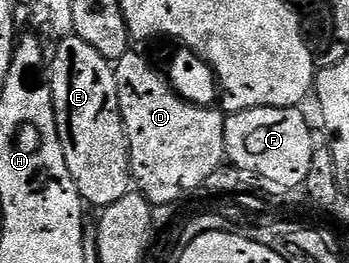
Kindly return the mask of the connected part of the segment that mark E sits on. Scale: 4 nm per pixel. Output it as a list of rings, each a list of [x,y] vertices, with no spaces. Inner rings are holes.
[[[65,36],[60,39],[61,42],[57,46],[57,51],[52,51],[51,66],[53,62],[53,71],[50,69],[47,74],[49,87],[53,89],[53,107],[57,113],[57,127],[59,128],[59,136],[63,144],[63,156],[67,160],[67,168],[71,172],[71,176],[75,180],[75,184],[79,188],[82,199],[90,207],[104,208],[115,204],[115,200],[123,200],[125,194],[131,190],[131,167],[129,164],[129,141],[127,140],[127,132],[125,131],[125,122],[121,119],[121,105],[119,104],[119,96],[117,95],[117,72],[114,63],[110,59],[99,56],[99,52],[95,52],[95,48],[91,48],[91,44],[87,44],[87,40],[76,36]]]

